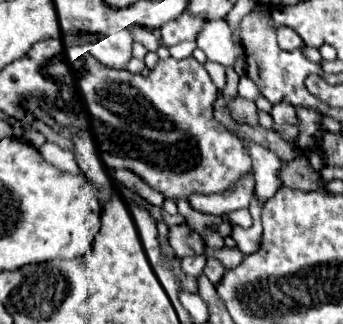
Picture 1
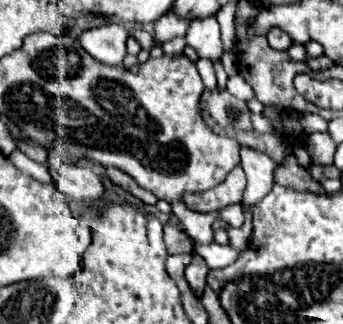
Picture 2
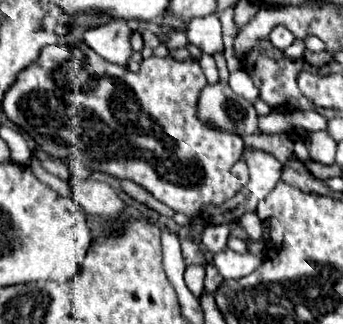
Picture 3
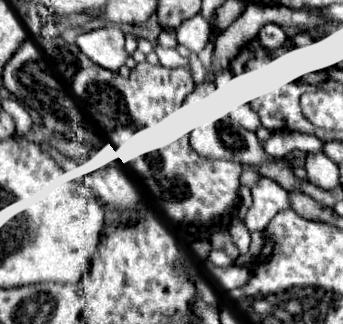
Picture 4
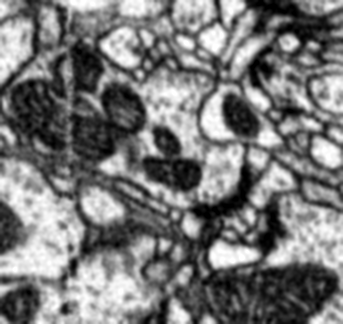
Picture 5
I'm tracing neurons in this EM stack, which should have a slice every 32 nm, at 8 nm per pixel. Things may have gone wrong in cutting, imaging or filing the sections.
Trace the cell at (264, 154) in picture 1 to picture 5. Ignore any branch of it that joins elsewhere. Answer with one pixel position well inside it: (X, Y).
(277, 180)

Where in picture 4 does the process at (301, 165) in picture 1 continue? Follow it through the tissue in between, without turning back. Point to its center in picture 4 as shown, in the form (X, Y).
(302, 205)

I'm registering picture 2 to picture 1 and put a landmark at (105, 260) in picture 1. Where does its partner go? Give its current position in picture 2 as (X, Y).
(95, 277)

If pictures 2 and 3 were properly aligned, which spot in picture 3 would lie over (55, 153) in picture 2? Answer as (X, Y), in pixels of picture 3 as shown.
(71, 164)

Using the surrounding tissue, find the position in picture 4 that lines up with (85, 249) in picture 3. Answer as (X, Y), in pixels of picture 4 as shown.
(94, 235)

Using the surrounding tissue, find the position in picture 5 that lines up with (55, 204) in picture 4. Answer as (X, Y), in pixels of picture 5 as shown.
(41, 212)

